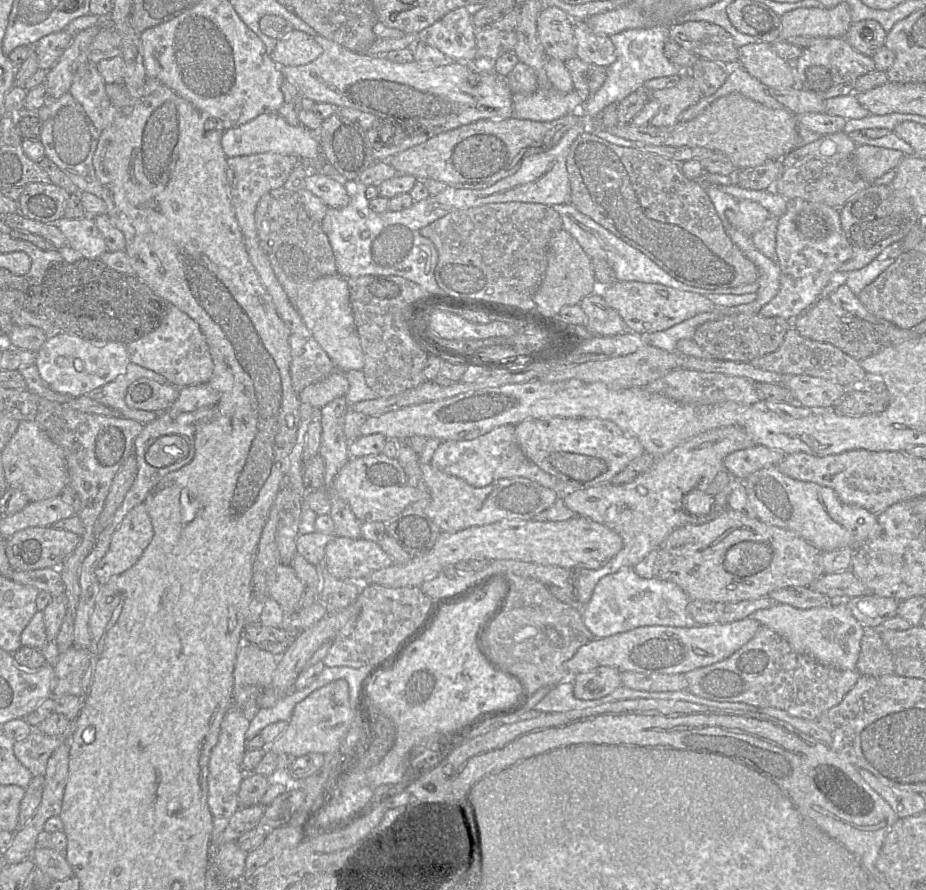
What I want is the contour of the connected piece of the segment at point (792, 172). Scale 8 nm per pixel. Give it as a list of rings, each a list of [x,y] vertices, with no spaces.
[[[845,132],[825,135],[798,146],[782,158],[783,171],[773,190],[787,199],[809,200],[841,209],[853,195],[869,185],[855,165],[856,148],[856,143]]]

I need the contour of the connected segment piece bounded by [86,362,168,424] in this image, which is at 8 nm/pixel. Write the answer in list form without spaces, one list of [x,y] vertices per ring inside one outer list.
[[[130,362],[124,373],[119,374],[114,380],[90,391],[86,396],[119,411],[122,417],[135,420],[142,424],[152,422],[159,413],[129,408],[125,403],[127,387],[138,378],[149,378],[160,384],[167,384],[168,380],[147,368]]]

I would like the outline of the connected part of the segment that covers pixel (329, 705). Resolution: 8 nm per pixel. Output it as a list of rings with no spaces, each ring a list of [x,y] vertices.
[[[336,680],[313,691],[295,705],[291,718],[280,736],[269,745],[268,749],[276,755],[288,753],[294,757],[307,753],[340,751],[342,741],[349,730],[355,715],[351,706],[348,684],[345,680]]]

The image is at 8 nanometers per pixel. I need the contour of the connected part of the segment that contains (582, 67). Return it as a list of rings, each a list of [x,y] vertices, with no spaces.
[[[577,56],[564,62],[573,80],[574,90],[583,97],[583,102],[594,95],[607,77],[607,67],[584,62]]]

